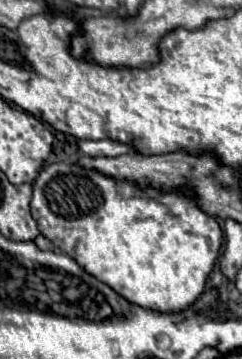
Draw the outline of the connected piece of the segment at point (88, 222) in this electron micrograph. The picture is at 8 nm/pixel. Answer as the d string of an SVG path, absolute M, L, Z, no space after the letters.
M74 163L48 165L40 171L32 185L34 197L30 207L40 233L62 253L70 255L86 273L110 285L120 297L126 297L126 301L160 313L178 313L198 301L198 297L204 293L208 275L214 269L220 253L222 231L214 217L206 215L192 197L178 191L142 191L132 183L110 179L98 171L82 169Z

